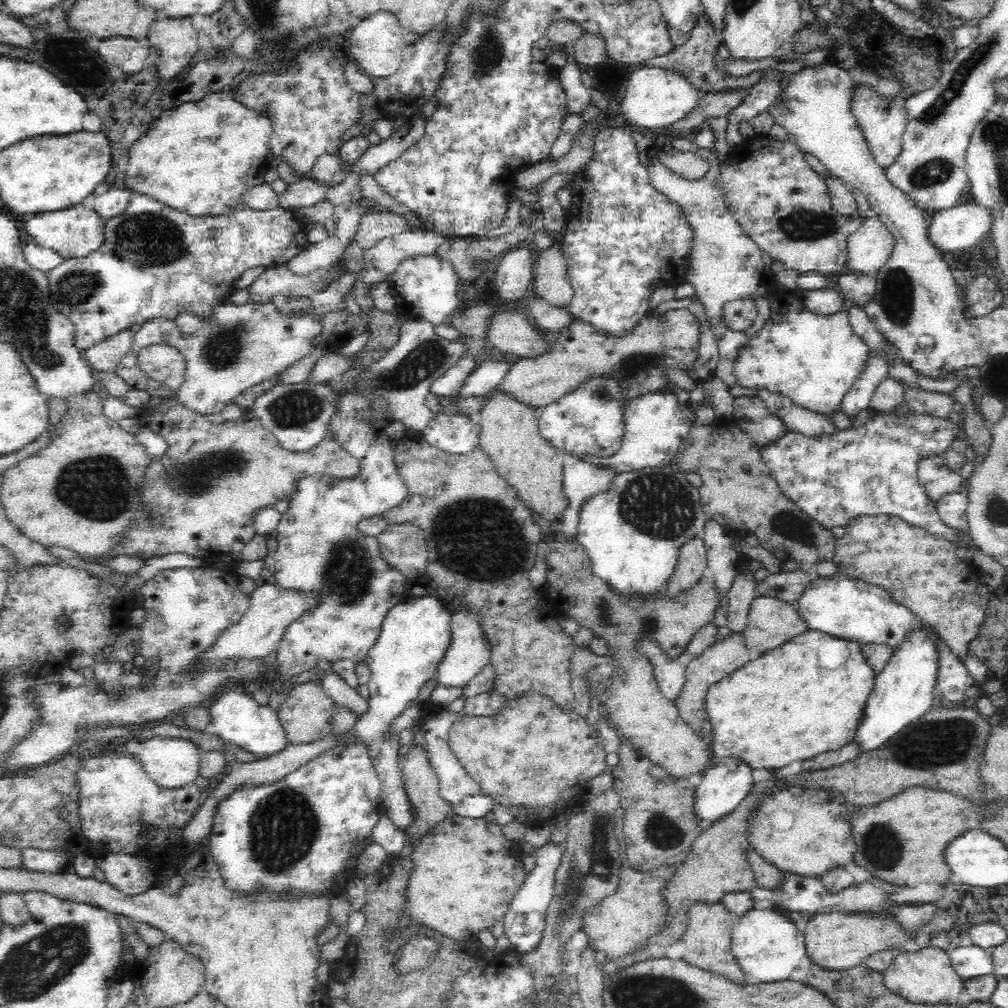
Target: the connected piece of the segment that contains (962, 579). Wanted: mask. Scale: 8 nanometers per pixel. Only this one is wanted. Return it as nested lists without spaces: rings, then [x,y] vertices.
[[[858,515],[846,523],[842,538],[835,540],[835,551],[831,561],[837,566],[838,571],[848,576],[885,588],[893,596],[893,602],[908,607],[923,624],[933,629],[941,644],[958,662],[966,662],[968,643],[982,626],[990,594],[986,584],[980,586],[980,582],[974,580],[970,572],[966,572],[950,540],[934,539],[932,533],[927,530],[912,526],[894,516]]]

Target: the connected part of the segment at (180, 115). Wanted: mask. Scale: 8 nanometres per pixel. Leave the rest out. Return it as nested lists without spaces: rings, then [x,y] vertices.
[[[227,90],[163,110],[151,121],[140,138],[132,140],[132,145],[125,150],[124,186],[132,193],[144,194],[192,216],[219,215],[234,209],[240,204],[237,202],[240,194],[262,184],[264,174],[277,162],[269,145],[269,136],[273,131],[270,117],[238,104]]]

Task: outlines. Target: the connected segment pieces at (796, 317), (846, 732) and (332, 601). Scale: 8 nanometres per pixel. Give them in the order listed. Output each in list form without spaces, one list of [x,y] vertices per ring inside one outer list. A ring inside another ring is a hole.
[[[802,302],[781,306],[769,316],[769,320],[758,330],[756,336],[748,338],[748,342],[735,352],[730,374],[736,385],[753,391],[768,391],[790,399],[794,405],[807,408],[812,412],[829,415],[836,405],[840,405],[846,392],[850,390],[853,380],[864,366],[868,358],[868,347],[852,333],[848,323],[846,310],[838,314],[826,316],[802,309]]]
[[[807,628],[804,632],[798,633],[796,636],[788,639],[784,644],[769,650],[766,654],[753,657],[752,660],[743,664],[726,678],[710,687],[708,694],[706,694],[706,710],[712,725],[714,725],[714,733],[716,733],[712,758],[719,761],[728,755],[738,755],[746,759],[752,765],[752,768],[781,768],[790,764],[790,762],[794,762],[794,760],[809,759],[817,754],[836,750],[856,738],[858,726],[861,724],[862,716],[864,716],[866,703],[874,688],[877,675],[874,667],[868,663],[866,655],[862,653],[862,647],[860,646],[860,641],[839,639]]]
[[[350,395],[343,397],[343,399],[343,405],[340,406],[340,415],[334,416],[330,429],[334,429],[338,433],[338,441],[344,443],[349,454],[357,460],[360,466],[358,474],[345,479],[327,480],[325,476],[322,476],[322,478],[302,480],[298,484],[296,496],[290,500],[288,512],[282,514],[278,528],[266,536],[268,554],[263,558],[266,575],[274,577],[276,583],[284,588],[318,589],[318,591],[324,593],[325,598],[325,602],[318,609],[302,616],[300,620],[296,620],[294,624],[290,624],[286,628],[286,634],[276,648],[277,675],[274,682],[267,687],[270,698],[269,705],[274,710],[288,694],[288,691],[278,693],[278,691],[275,691],[276,687],[283,680],[314,668],[313,662],[318,655],[324,655],[332,662],[341,658],[350,658],[354,662],[365,659],[371,644],[374,644],[379,635],[384,613],[394,604],[406,601],[409,598],[403,587],[406,578],[381,561],[375,537],[360,536],[353,529],[359,520],[386,512],[389,508],[400,504],[407,495],[407,486],[394,463],[393,447],[380,437],[378,431],[353,422],[356,413],[359,415],[366,409],[371,411],[377,408],[380,402],[374,404],[362,403],[360,400],[352,399]]]

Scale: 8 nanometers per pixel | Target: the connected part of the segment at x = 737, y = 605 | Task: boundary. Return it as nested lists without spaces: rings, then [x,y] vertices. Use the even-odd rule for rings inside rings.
[[[737,574],[732,586],[727,590],[725,616],[726,628],[725,633],[743,634],[747,625],[747,614],[750,610],[750,604],[756,596],[753,591],[752,575]]]

